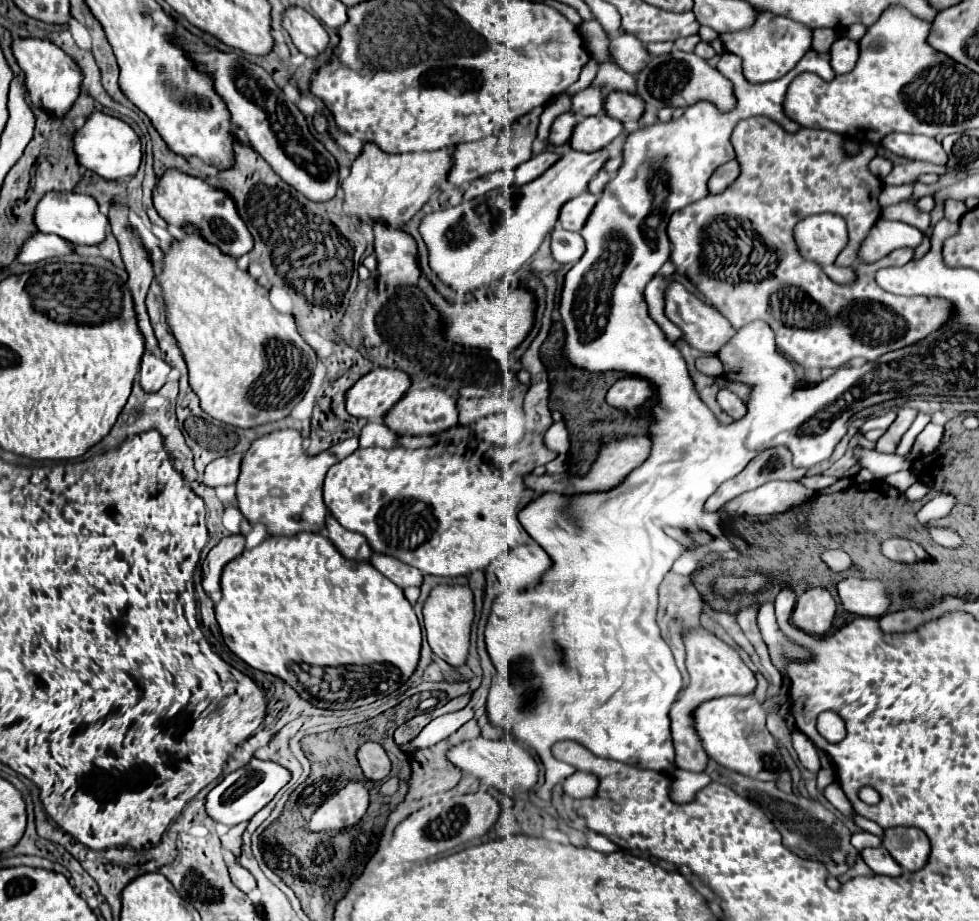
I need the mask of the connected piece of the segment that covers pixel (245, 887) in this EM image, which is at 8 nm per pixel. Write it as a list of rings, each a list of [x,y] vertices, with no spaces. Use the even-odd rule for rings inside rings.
[[[235,864],[229,872],[231,872],[231,880],[233,880],[233,884],[235,884],[239,890],[243,890],[243,892],[251,892],[251,890],[255,888],[255,878],[253,878],[245,868],[241,868],[239,864]]]

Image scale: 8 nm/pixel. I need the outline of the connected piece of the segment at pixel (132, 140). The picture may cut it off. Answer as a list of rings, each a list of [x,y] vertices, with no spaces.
[[[93,112],[87,122],[73,134],[73,150],[83,168],[105,180],[123,182],[127,176],[135,176],[141,164],[141,142],[135,130],[123,120],[103,112]]]

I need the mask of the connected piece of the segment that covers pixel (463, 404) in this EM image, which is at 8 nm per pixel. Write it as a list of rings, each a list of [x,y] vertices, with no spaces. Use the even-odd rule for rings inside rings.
[[[459,398],[457,406],[459,406],[459,422],[461,424],[473,424],[475,420],[481,418],[481,414],[479,414],[479,400],[477,398],[469,398],[469,400]]]

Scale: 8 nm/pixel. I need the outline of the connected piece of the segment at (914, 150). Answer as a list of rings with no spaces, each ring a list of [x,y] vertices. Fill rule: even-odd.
[[[889,134],[883,140],[883,148],[907,160],[921,160],[921,162],[931,162],[931,164],[941,164],[941,166],[947,162],[947,154],[941,148],[941,144],[929,136]]]

